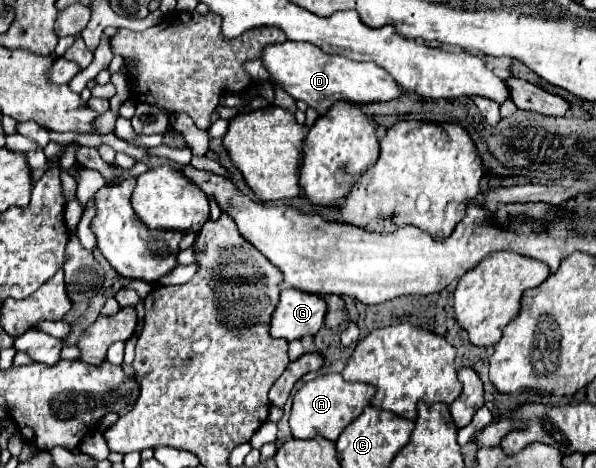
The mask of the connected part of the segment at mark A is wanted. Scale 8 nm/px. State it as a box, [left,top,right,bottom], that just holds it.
[289,374,375,440]

